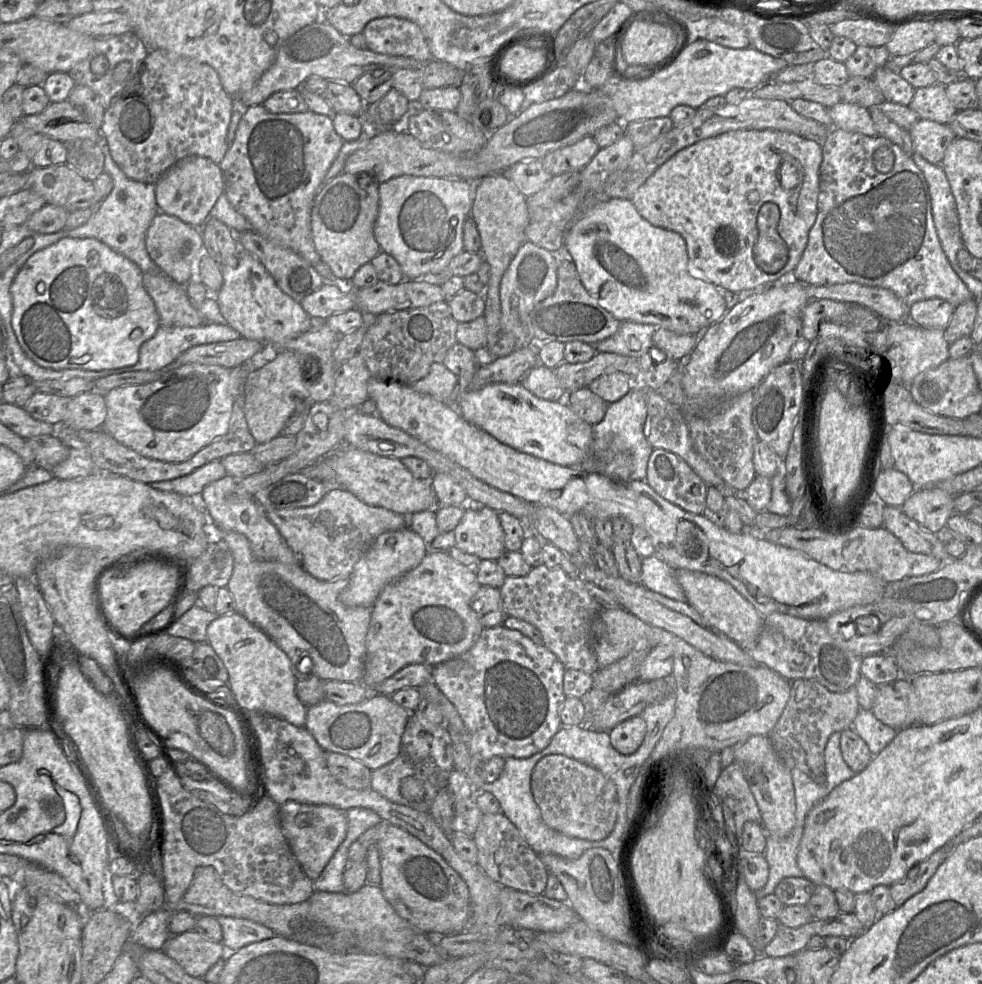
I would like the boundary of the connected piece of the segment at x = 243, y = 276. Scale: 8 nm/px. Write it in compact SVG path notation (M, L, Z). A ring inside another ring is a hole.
M239 250L236 266L223 265L223 284L214 295L226 323L240 336L256 340L270 347L283 344L312 326L312 318L299 301L285 294L263 264L253 255Z

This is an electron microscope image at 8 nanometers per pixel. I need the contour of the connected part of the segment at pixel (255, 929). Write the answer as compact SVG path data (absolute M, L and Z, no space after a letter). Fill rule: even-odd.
M220 916L217 918L222 927L222 957L225 962L239 949L275 936L275 933L256 922L243 918Z

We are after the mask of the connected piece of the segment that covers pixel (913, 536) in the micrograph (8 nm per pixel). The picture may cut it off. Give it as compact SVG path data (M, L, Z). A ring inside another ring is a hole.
M890 505L884 507L882 527L894 534L909 551L934 556L943 563L949 560L938 534L909 518L901 507Z

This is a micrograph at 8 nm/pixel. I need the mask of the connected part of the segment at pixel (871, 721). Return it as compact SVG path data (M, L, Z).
M862 708L851 728L866 742L873 756L880 753L895 738L899 730L881 722L872 711Z

